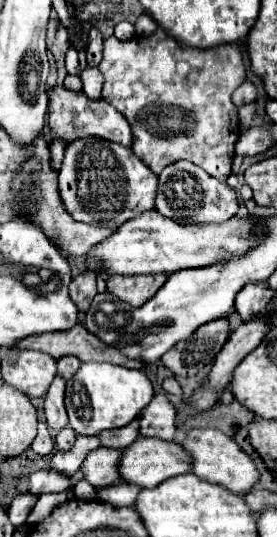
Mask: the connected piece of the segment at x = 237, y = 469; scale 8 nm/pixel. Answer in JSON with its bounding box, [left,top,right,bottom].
[183,429,261,495]

